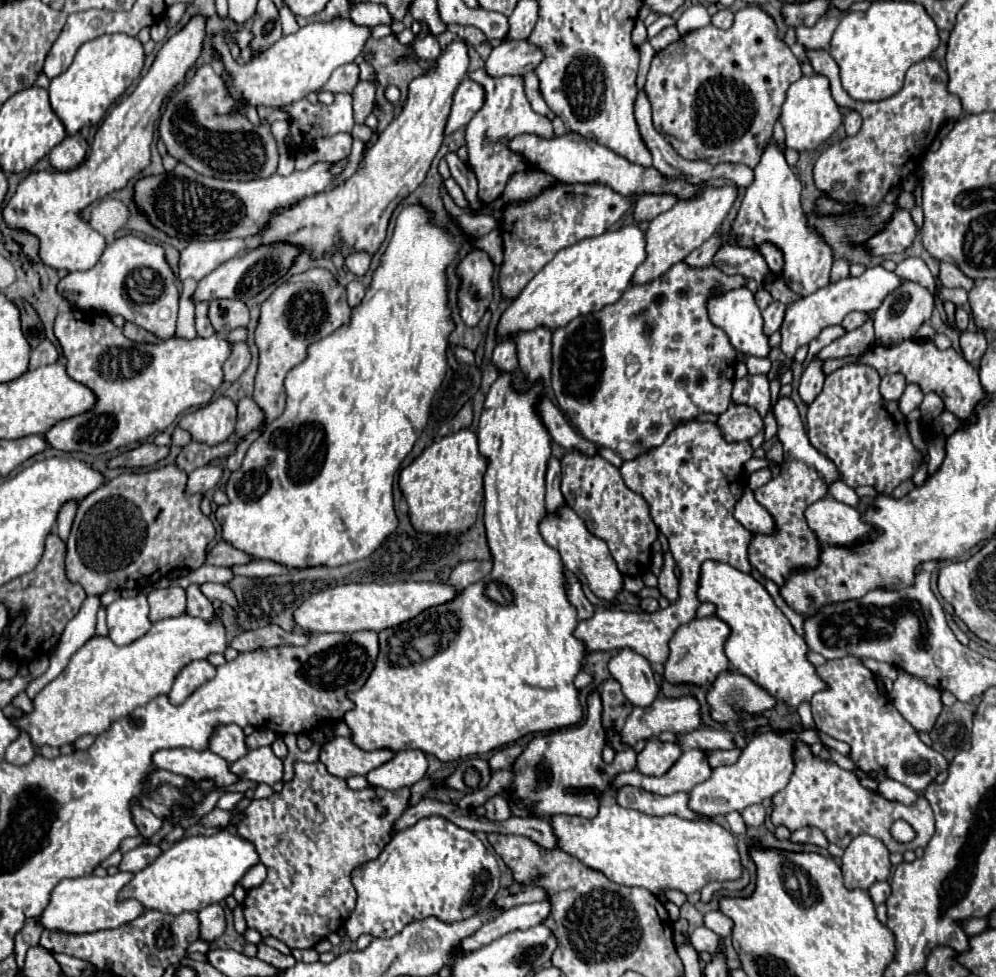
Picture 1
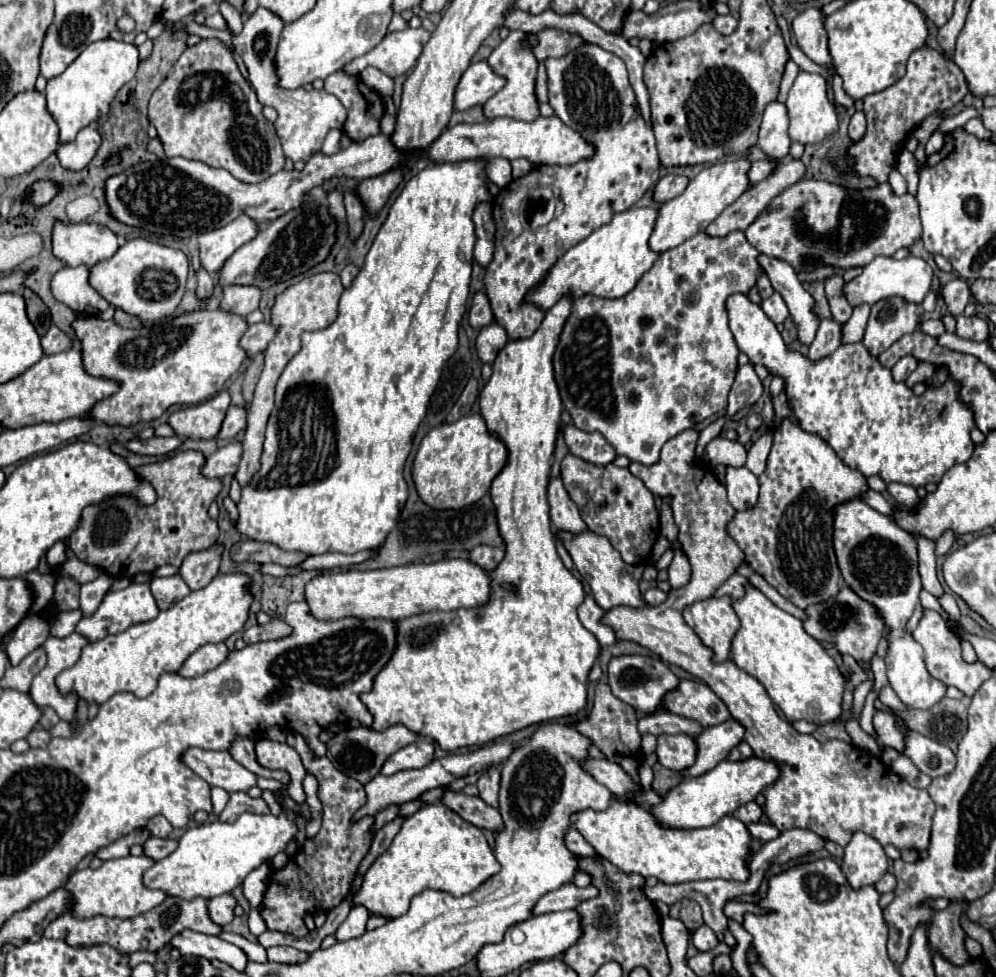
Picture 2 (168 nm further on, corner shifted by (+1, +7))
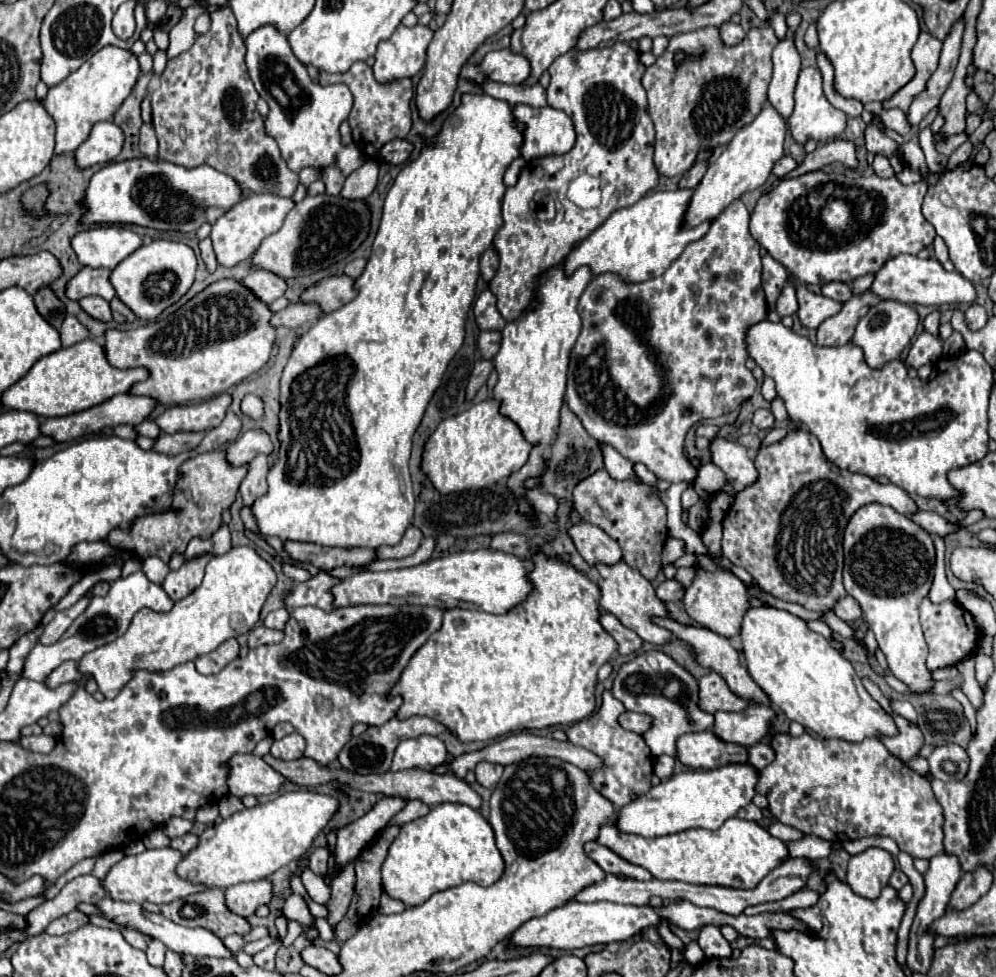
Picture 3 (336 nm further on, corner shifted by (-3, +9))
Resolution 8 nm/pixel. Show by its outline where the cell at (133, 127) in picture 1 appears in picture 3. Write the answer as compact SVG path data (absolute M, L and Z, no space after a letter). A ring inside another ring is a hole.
M101 225L73 237L73 249L83 265L115 269L143 245L141 235L123 225Z

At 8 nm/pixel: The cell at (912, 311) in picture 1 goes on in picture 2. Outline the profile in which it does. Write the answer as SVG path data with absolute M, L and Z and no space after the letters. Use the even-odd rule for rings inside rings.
M891 297L877 301L871 307L871 317L865 329L863 345L871 355L879 355L889 349L897 339L913 333L919 325L919 307L915 303L903 301L903 297Z

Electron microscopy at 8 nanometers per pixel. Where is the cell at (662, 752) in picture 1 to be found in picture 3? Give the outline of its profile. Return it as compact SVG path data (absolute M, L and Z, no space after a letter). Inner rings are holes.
M713 731L687 733L677 741L677 759L693 769L717 769L729 763L747 763L749 747L723 743Z

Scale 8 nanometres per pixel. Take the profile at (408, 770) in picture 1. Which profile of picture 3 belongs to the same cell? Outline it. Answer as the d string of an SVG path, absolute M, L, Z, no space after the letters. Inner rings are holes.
M419 735L415 739L403 739L395 749L391 771L403 771L413 767L435 769L447 759L445 743L435 735Z

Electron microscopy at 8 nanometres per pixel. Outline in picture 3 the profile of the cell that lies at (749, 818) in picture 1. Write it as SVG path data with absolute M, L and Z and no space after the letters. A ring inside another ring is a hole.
M749 803L747 807L739 809L737 817L739 817L739 819L745 819L745 821L761 821L763 815L761 815L761 809L759 809L755 803Z

